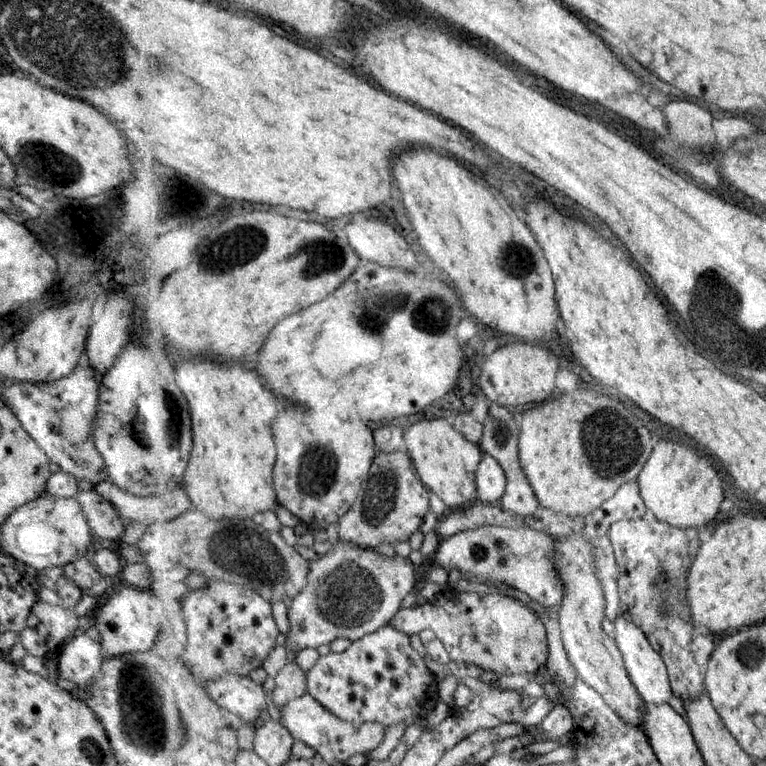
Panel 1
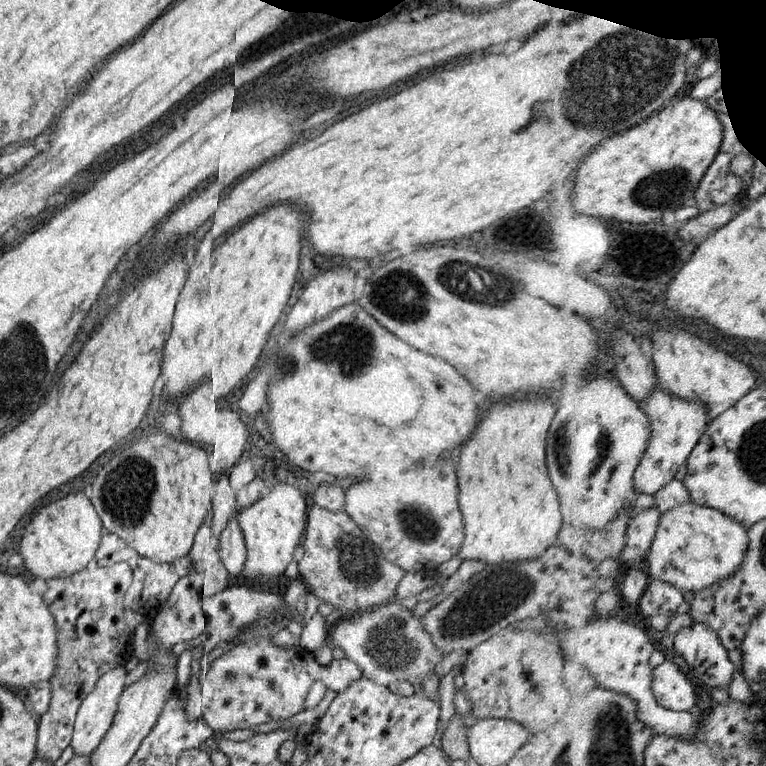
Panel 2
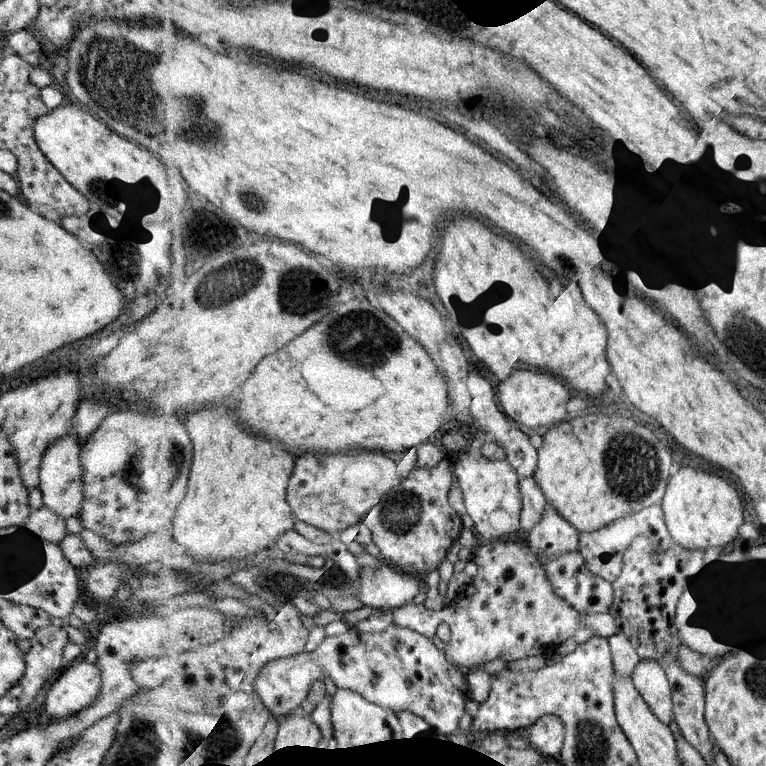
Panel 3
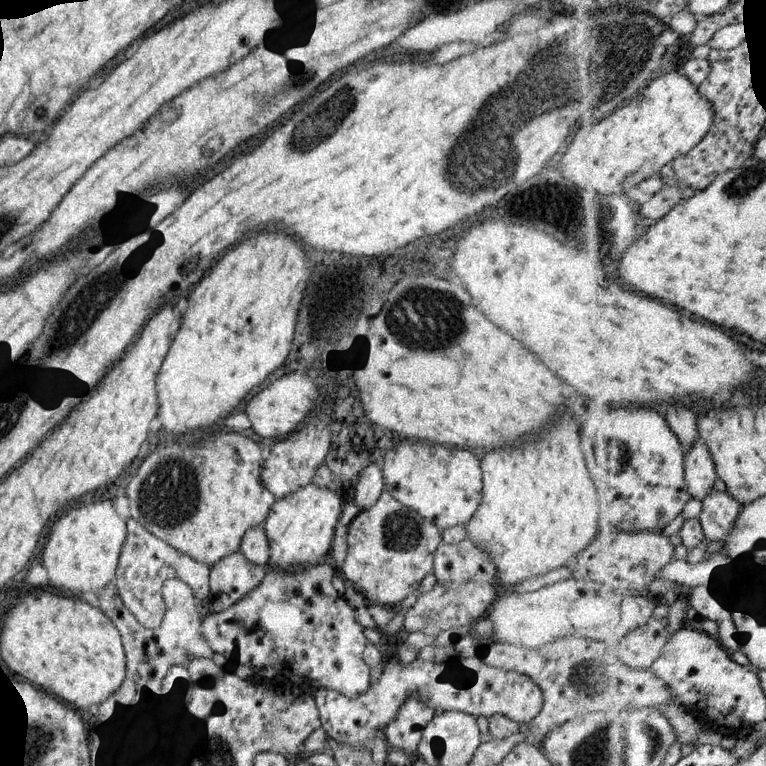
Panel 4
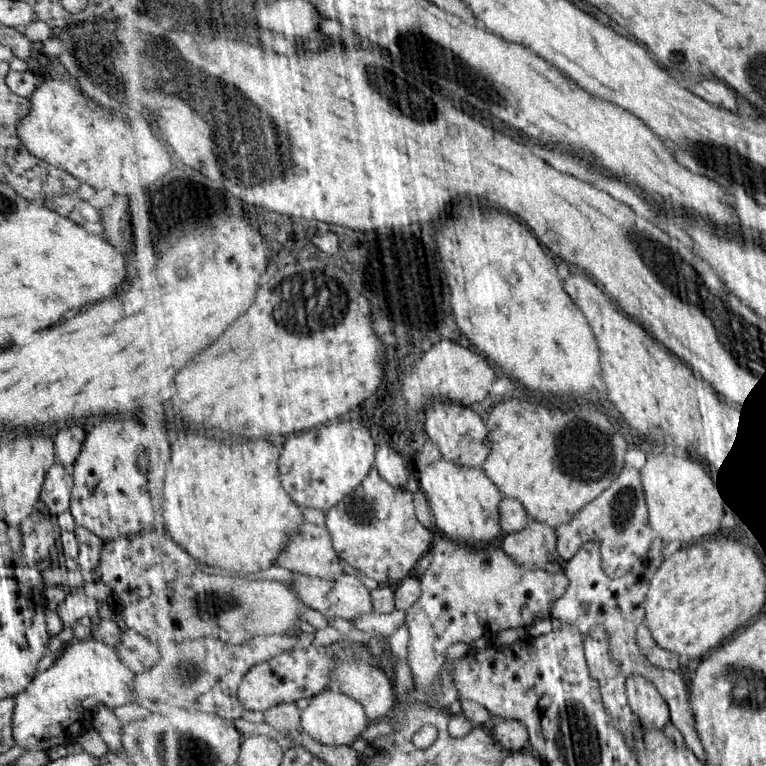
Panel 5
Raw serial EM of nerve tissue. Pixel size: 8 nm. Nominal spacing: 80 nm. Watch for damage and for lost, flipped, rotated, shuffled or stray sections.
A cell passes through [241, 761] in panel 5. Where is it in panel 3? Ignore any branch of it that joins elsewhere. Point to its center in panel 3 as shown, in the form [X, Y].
[298, 738]

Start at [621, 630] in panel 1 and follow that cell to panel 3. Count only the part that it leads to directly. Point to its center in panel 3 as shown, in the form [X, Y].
[651, 677]

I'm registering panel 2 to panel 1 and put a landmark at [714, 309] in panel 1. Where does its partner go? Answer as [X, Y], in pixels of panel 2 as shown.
[19, 361]

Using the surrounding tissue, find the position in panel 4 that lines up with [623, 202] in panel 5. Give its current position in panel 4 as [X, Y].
[109, 256]

